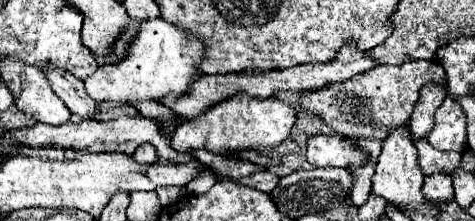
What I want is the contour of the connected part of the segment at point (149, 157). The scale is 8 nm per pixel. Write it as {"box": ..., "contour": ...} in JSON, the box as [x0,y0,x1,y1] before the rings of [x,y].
{"box":[134,143,158,163],"contour":[[[146,143],[146,145],[140,145],[136,151],[134,151],[134,161],[138,163],[156,163],[158,161],[158,153],[154,149],[152,143]]]}

